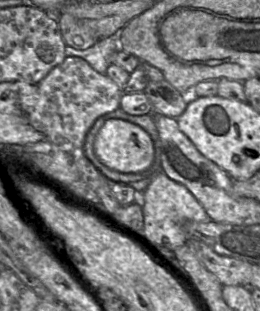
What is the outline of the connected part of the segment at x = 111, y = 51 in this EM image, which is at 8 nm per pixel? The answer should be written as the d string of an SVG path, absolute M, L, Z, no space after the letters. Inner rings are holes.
M117 35L98 40L86 50L77 50L66 45L66 57L79 57L85 60L95 71L106 74L108 67L114 63L114 54L121 50Z

